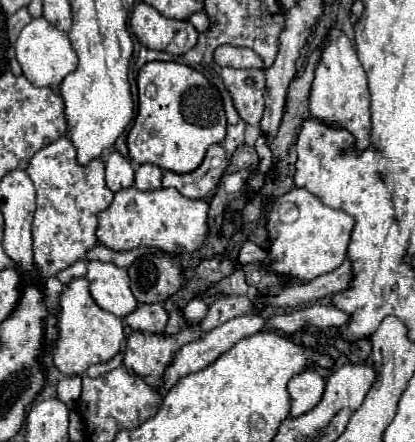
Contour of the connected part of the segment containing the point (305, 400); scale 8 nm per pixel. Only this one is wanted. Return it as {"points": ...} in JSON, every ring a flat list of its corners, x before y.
{"points":[[304,370,296,374,288,382,288,394,290,394,290,406,292,406,290,414,292,416,306,414,310,408,314,408,314,404,318,404,318,400,322,398,322,392,324,392,324,380,318,372]]}

